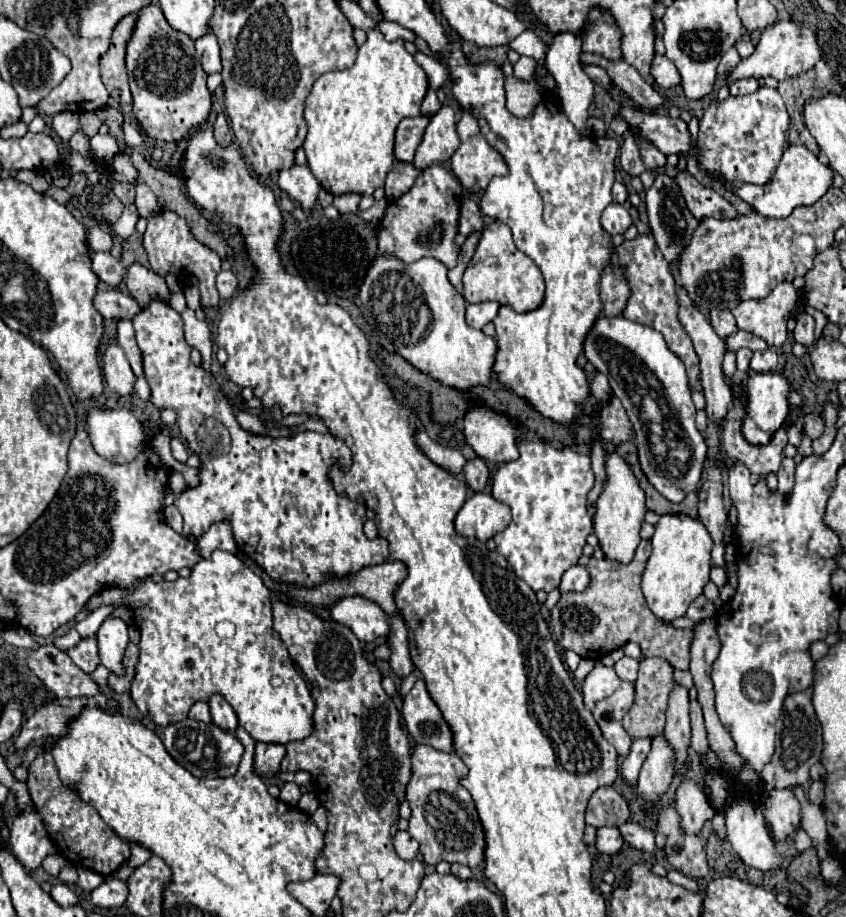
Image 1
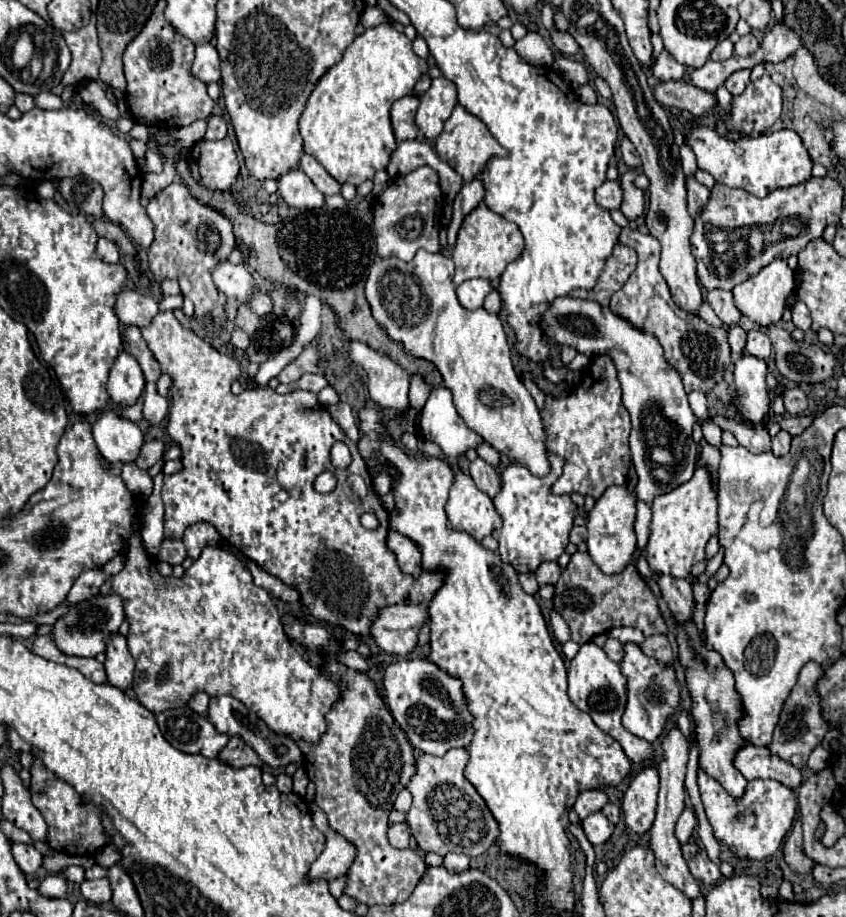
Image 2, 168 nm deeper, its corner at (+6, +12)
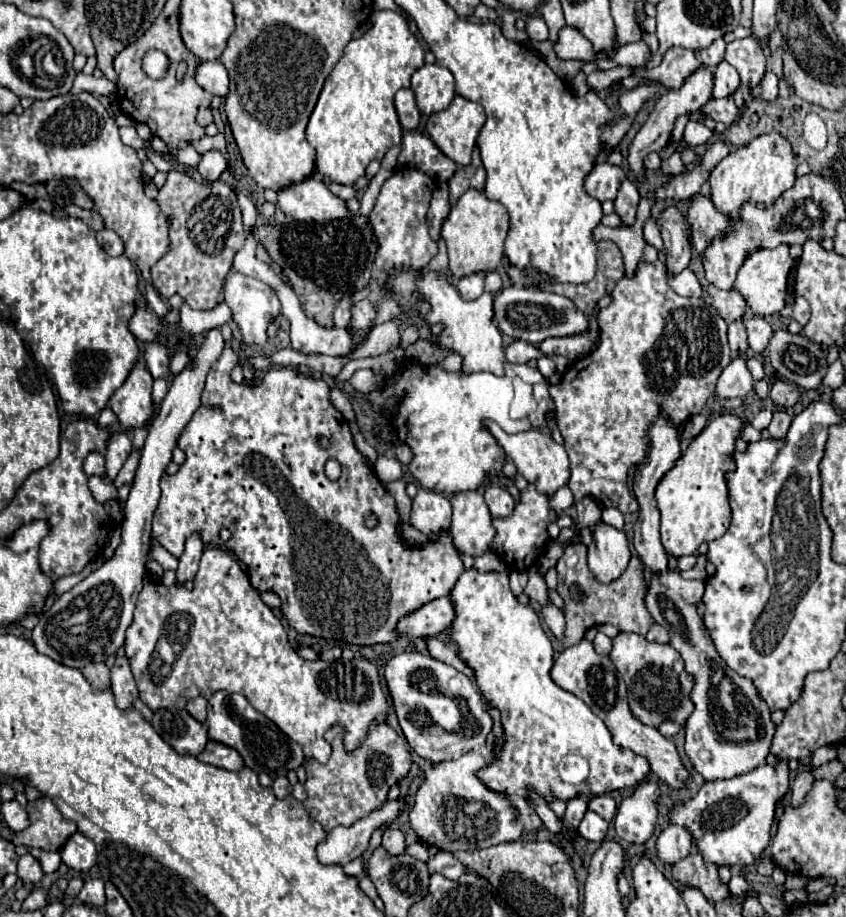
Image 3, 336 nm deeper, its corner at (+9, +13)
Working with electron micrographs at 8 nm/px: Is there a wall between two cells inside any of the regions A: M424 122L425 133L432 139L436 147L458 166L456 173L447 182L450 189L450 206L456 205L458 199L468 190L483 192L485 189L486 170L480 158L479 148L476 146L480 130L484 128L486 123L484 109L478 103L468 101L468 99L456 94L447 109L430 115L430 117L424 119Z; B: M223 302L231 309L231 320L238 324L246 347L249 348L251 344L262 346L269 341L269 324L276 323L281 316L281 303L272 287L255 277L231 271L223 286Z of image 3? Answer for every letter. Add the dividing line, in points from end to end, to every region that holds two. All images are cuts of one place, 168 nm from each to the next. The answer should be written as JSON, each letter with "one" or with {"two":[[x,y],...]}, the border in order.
{"A":{"two":[[476,147],[472,151],[469,163],[458,168]]},"B":"one"}

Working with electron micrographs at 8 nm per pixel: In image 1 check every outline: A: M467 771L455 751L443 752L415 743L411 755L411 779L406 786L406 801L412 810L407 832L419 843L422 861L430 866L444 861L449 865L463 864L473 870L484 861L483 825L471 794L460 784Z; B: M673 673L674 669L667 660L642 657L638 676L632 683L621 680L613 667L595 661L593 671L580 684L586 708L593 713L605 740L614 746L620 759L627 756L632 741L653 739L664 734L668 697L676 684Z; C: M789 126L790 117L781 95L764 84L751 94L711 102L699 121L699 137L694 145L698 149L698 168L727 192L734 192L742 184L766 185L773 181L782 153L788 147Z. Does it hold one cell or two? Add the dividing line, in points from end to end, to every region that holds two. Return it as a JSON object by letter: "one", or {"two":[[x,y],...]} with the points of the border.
{"A":"one","B":{"two":[[634,683],[633,701],[621,721],[622,727],[632,740]]},"C":"one"}

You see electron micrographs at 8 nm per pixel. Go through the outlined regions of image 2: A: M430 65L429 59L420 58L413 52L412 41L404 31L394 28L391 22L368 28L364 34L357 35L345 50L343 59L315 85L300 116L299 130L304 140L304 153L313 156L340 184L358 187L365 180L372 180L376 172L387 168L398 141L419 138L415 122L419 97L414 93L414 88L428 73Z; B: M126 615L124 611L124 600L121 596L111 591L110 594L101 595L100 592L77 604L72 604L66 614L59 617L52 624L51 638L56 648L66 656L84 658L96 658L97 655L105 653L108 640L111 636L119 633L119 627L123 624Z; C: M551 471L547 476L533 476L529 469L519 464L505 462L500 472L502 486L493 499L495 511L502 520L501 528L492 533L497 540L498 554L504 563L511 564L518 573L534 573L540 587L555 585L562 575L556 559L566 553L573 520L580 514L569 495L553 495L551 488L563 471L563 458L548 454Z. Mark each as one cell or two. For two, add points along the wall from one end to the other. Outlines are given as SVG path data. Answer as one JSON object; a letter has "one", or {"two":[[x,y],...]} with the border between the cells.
{"A":{"two":[[414,93],[399,97],[391,105],[389,117],[394,137],[397,141]]},"B":"one","C":{"two":[[555,561],[543,561],[534,570],[534,573]]}}

